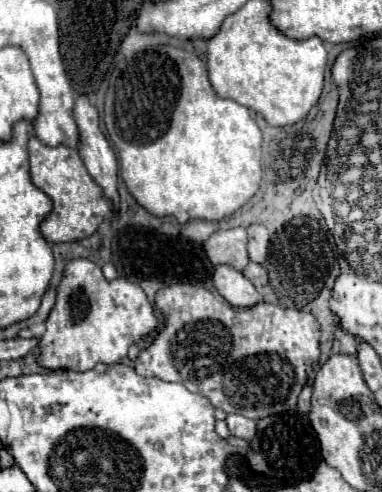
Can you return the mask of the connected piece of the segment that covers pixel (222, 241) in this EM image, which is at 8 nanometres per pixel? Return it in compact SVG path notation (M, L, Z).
M244 228L214 232L204 242L204 250L214 266L228 264L242 272L250 262L246 254L246 230Z

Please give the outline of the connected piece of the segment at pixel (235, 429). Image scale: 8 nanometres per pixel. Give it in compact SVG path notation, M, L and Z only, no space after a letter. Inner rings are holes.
M228 414L226 422L230 428L230 434L234 434L238 438L252 440L256 436L256 420L250 420L250 418L240 416L240 414Z

